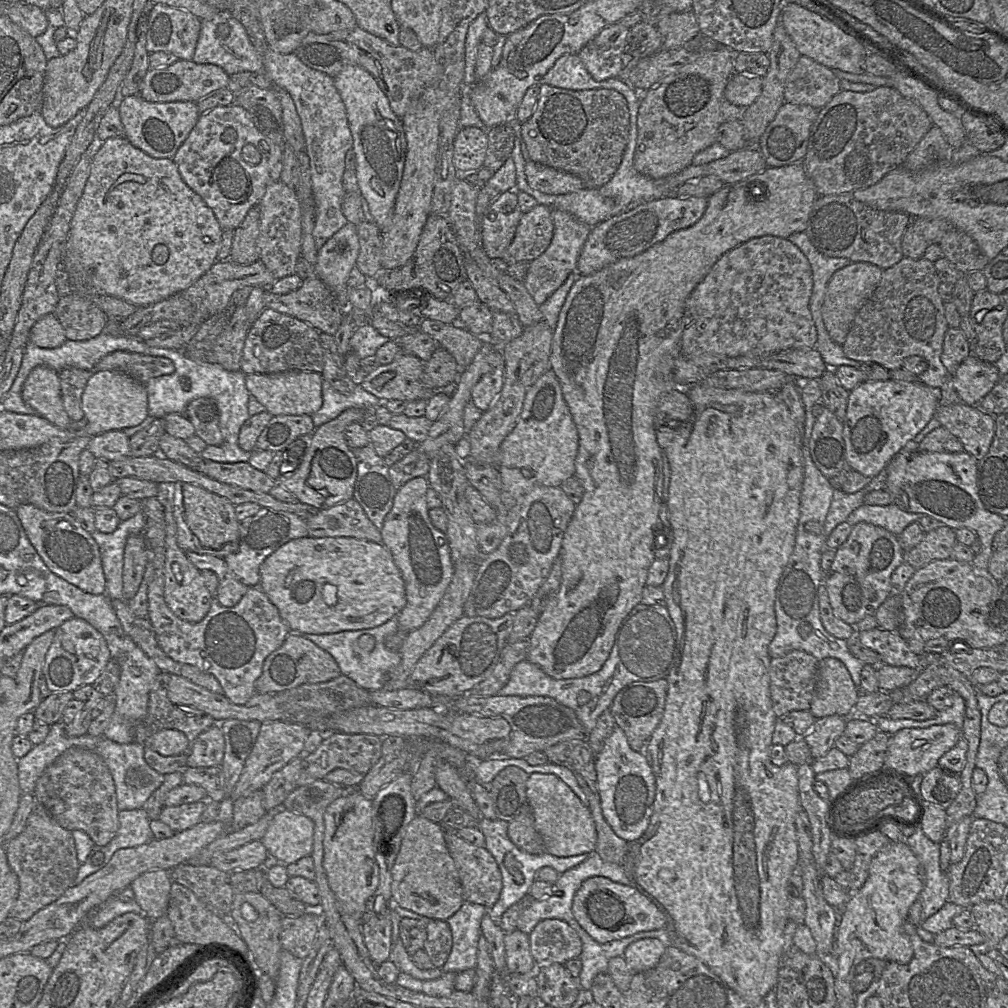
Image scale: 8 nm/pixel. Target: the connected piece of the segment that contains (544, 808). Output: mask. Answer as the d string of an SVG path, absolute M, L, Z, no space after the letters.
M534 773L527 780L526 795L535 829L545 844L545 853L570 857L595 851L597 832L591 812L565 782L553 774Z

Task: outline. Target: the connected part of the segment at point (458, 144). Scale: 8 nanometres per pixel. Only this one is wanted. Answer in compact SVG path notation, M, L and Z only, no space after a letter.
M466 127L458 131L454 140L453 164L458 173L478 172L484 166L488 149L487 131Z

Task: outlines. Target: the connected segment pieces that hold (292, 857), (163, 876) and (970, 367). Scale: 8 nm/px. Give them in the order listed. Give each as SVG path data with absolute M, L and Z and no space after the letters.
M279 808L260 841L272 861L286 866L311 855L313 834L314 823L310 818Z
M156 869L138 876L129 887L149 921L166 914L171 889L170 871Z
M972 354L963 360L953 377L956 392L962 401L971 407L978 407L980 401L1001 379L1001 375L994 363L982 361Z

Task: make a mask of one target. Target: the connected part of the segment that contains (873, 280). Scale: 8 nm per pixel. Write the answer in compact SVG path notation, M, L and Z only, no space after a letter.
M852 262L833 274L827 285L822 305L822 317L825 327L834 342L843 345L857 312L878 286L882 273L883 269L874 264Z

